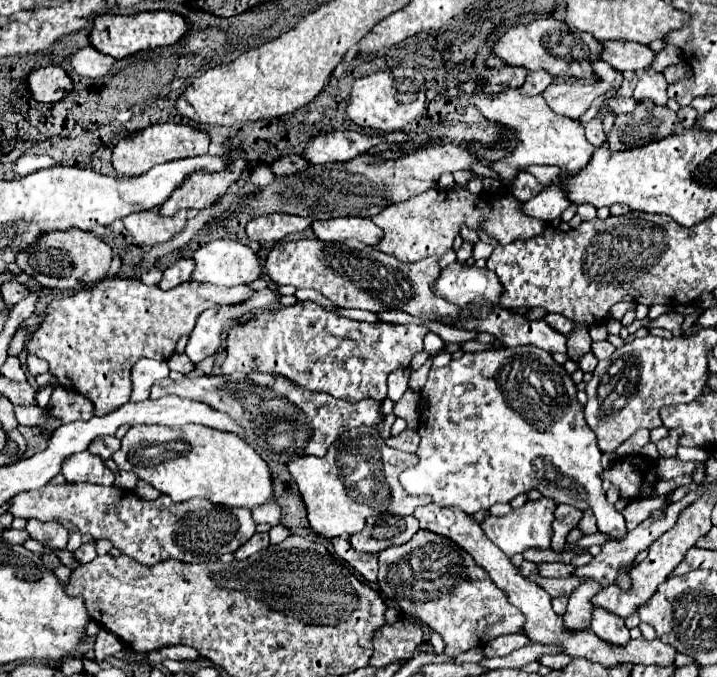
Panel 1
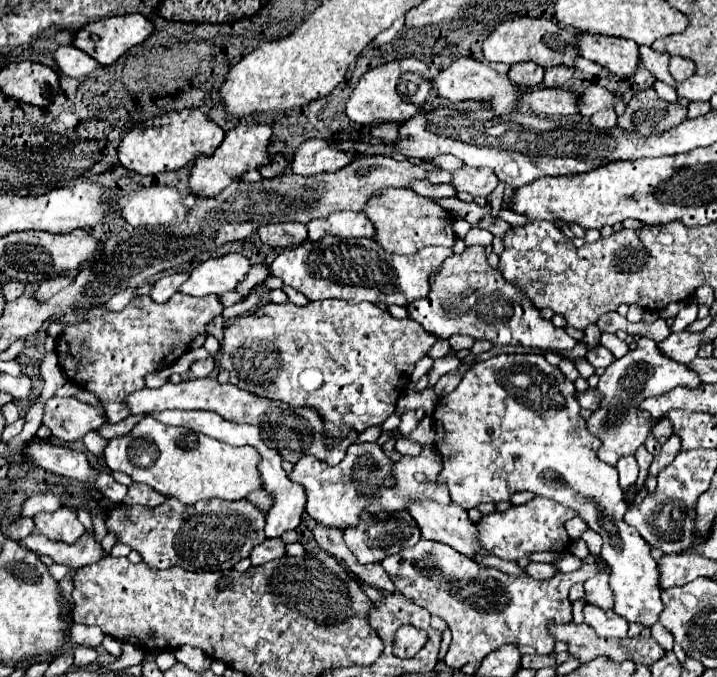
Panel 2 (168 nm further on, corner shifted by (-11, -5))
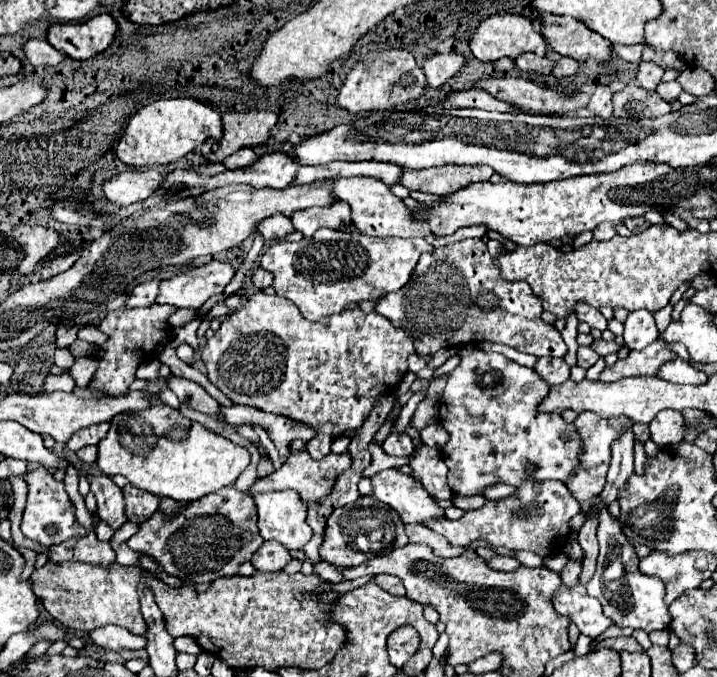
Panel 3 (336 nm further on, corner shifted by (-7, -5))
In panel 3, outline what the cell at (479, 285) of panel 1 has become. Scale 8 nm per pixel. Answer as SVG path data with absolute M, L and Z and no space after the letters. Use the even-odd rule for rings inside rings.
M464 239L434 249L432 253L422 253L412 273L412 281L408 281L404 289L386 293L384 297L374 301L374 309L414 339L416 353L420 357L434 355L442 347L458 347L480 341L504 343L534 357L564 357L568 351L566 343L560 337L560 331L554 325L542 321L542 301L532 293L530 285L526 281L502 279L500 269L496 269L496 259L488 253L482 239Z

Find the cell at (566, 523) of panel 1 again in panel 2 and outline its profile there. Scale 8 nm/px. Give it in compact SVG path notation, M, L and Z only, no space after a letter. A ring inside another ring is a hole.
M574 517L574 519L566 521L566 531L570 533L570 539L572 539L572 541L580 539L580 537L582 537L582 533L584 533L586 529L588 529L588 525L586 525L580 517Z

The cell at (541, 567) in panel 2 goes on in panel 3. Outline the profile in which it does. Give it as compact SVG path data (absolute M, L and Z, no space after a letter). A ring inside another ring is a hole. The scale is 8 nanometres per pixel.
M494 555L492 559L486 561L486 565L490 569L496 569L496 571L514 571L514 569L520 567L520 563L514 557L508 557L508 555Z

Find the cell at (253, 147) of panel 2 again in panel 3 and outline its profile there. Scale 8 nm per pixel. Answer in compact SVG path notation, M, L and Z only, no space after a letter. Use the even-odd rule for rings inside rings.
M242 111L242 113L224 113L222 127L224 137L216 143L214 153L208 155L208 161L220 163L224 157L236 153L242 147L260 145L270 137L272 125L276 125L278 115L274 111Z

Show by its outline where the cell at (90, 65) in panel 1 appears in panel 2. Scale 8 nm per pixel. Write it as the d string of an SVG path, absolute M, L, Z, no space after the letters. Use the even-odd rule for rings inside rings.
M60 47L56 53L54 53L54 59L60 67L60 71L68 77L88 77L92 71L100 69L102 65L88 57L84 51L76 49L76 47Z

